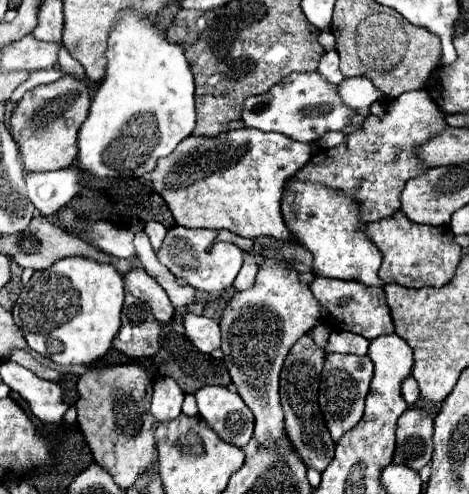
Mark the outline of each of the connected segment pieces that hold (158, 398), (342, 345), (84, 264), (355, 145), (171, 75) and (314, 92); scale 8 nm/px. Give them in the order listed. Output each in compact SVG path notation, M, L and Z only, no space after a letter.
M160 378L154 384L152 414L158 422L173 420L182 413L184 392L172 378Z
M332 332L328 336L328 342L324 346L324 352L326 354L358 354L358 356L364 356L368 352L368 340L358 336L358 334L352 334L352 332Z
M60 258L52 262L50 268L52 274L60 274L60 278L72 282L72 290L76 290L80 298L80 310L76 310L68 322L52 326L52 330L36 330L36 326L30 326L30 330L28 326L20 326L20 330L32 350L56 364L90 364L110 350L112 338L118 334L124 302L122 276L116 274L116 268L108 266L108 262L92 262L92 258Z
M412 90L400 94L386 104L386 114L382 118L368 116L360 130L352 132L344 144L328 150L318 150L312 160L294 176L298 180L320 182L330 188L340 188L352 198L360 200L362 220L376 222L392 216L400 210L400 194L408 178L424 174L430 166L424 166L416 158L416 146L428 142L444 130L446 118L426 90Z
M126 10L118 20L108 40L108 66L106 76L96 90L86 122L78 136L78 156L74 166L56 171L26 174L28 198L40 210L40 214L54 214L60 206L66 206L88 178L116 178L116 176L146 176L156 168L158 158L172 154L172 150L192 134L196 126L194 110L194 78L184 52L178 44L170 44L164 32L158 32L154 20L140 18L136 12Z
M292 72L284 80L280 80L276 86L272 86L266 94L248 98L244 102L242 120L248 128L258 128L262 132L280 132L296 142L318 142L326 132L344 130L350 124L350 120L356 116L356 110L348 110L340 102L340 96L336 94L336 90L338 86L324 82L324 78L320 78L320 72Z

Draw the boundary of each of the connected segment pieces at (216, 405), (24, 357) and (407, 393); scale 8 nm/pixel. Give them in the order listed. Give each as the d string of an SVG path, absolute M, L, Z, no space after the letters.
M204 386L194 396L200 416L224 442L240 448L250 442L254 416L236 390L226 386Z
M14 350L12 356L10 356L10 360L18 362L20 366L24 366L24 368L28 368L28 370L34 370L34 374L40 376L40 378L60 382L60 372L50 370L50 368L44 368L44 364L40 364L38 360L34 360L34 358L30 356L30 352L26 352L26 350Z
M408 376L404 382L402 382L402 396L404 400L408 402L408 406L414 406L414 402L420 398L420 390L418 390L418 384L412 376Z

